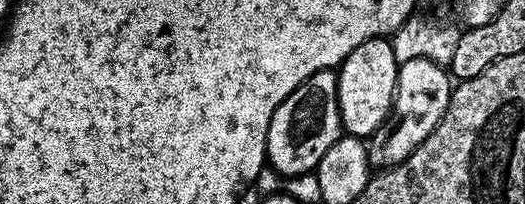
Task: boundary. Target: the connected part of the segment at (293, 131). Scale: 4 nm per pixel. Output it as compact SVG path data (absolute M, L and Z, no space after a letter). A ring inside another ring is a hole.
M323 69L314 75L310 75L310 79L303 81L300 88L289 95L274 111L268 128L266 161L271 168L273 165L281 173L281 178L287 179L289 177L297 177L299 173L313 172L317 163L322 159L322 155L326 155L326 151L330 151L332 144L342 135L338 99L336 98L336 92L338 91L336 74L336 69Z

